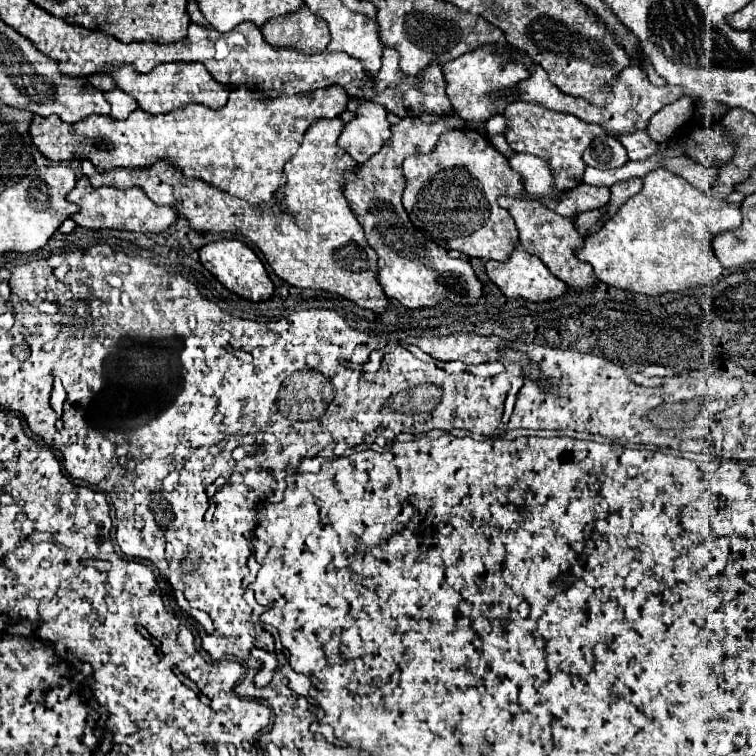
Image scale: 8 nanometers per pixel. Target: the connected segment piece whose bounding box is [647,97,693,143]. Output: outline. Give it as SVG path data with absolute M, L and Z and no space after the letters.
M681 97L669 105L665 105L661 111L657 111L655 117L651 117L647 133L657 143L665 143L677 135L677 129L685 125L691 119L693 105L689 97Z

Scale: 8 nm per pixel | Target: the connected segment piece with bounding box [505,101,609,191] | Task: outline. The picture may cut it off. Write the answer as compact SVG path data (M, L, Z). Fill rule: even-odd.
M525 101L511 103L505 109L505 119L509 123L505 137L507 137L507 143L511 145L511 149L517 153L531 153L531 155L545 159L553 173L555 187L559 191L573 189L583 181L583 173L587 167L581 157L583 151L593 141L593 137L609 135L603 127L599 127L595 123L585 123L585 121L577 119L575 115L551 111L543 105L533 105L533 103L525 103Z

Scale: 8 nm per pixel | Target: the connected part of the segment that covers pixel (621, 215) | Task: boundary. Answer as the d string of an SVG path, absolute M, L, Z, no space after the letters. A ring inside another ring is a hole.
M655 169L643 179L643 189L635 197L631 197L621 209L611 217L605 227L585 239L585 247L577 253L577 257L589 265L593 265L599 281L633 291L643 295L663 295L669 291L685 291L699 285L709 285L717 281L723 273L723 265L717 261L711 239L717 233L725 233L741 225L741 205L717 201L715 197L705 195L701 189L687 183L681 175L675 175L667 169Z

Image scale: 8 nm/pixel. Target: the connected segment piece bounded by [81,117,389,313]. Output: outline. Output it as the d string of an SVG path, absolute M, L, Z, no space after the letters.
M335 117L317 121L305 133L299 151L285 165L285 175L289 177L285 189L279 193L277 201L265 207L255 207L199 179L191 179L187 185L181 185L181 173L171 169L167 163L155 163L147 169L111 169L99 175L89 161L83 161L81 171L93 187L139 187L155 205L175 205L177 213L199 233L225 231L251 239L265 255L271 269L293 287L331 291L363 309L383 313L389 299L385 297L381 285L377 285L377 253L369 247L363 227L343 197L345 173L357 171L359 165L337 145L341 129L343 123Z

